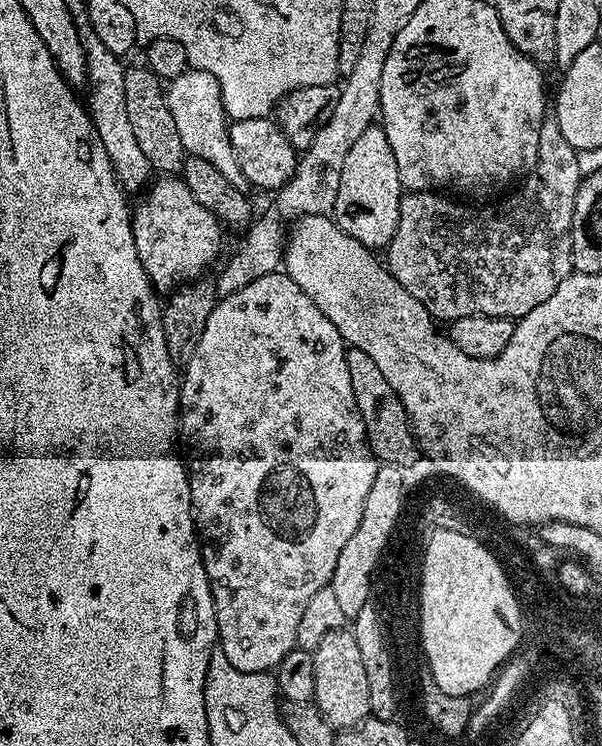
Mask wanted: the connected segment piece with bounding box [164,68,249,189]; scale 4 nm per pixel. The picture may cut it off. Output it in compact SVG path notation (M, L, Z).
M192 68L178 74L178 78L167 81L166 106L174 117L174 126L178 126L178 138L182 138L182 146L189 156L206 158L211 162L234 186L247 189L249 183L238 166L238 158L234 154L234 146L230 144L228 133L229 119L224 112L222 90L214 78L214 74Z

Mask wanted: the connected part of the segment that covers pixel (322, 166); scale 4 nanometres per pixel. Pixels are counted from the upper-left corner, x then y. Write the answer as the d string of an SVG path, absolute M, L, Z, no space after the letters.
M329 112L328 119L332 124L325 120L320 126L323 132L328 132L328 144L320 144L320 140L314 138L314 142L310 142L310 146L303 149L302 155L297 159L290 182L275 193L276 208L284 216L323 216L331 213L338 198L338 186L342 182L342 166L346 162L346 154L350 154L350 146L354 146L354 141L362 134L356 132L352 140L336 140L336 136L340 136L340 128L336 128L336 124L340 124L340 116L334 116Z

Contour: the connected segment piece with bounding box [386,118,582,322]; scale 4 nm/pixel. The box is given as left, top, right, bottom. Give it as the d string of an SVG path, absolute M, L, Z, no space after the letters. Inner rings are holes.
M545 118L540 131L540 156L536 159L534 174L528 180L528 205L515 208L504 204L501 208L471 208L456 200L447 200L439 191L405 191L400 197L398 230L386 249L386 267L406 294L414 294L422 306L437 322L451 322L458 318L489 316L521 320L530 310L542 306L560 283L571 276L572 219L574 202L578 198L582 173L578 166L578 153L558 126L555 118Z

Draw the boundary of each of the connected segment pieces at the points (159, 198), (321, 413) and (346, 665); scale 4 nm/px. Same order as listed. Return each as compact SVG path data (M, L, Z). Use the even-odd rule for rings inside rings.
M164 174L153 179L143 196L144 201L137 208L135 205L132 212L134 246L138 246L138 258L153 288L157 293L168 294L181 284L197 279L203 268L215 262L220 252L222 225L219 218L190 194L183 179L175 175Z
M277 270L266 274L262 278L254 278L254 282L250 282L250 286L242 286L242 290L238 290L234 294L217 299L214 310L210 310L210 318L206 318L206 330L202 330L202 338L198 341L198 346L194 349L190 362L183 365L180 382L178 440L181 445L184 443L182 459L188 470L192 516L196 520L196 534L200 541L202 562L212 587L214 610L216 611L218 646L222 650L222 654L226 654L226 659L230 661L230 666L234 666L234 670L242 670L243 672L272 672L282 662L282 658L286 658L286 654L292 652L293 648L296 647L296 639L298 638L298 622L301 621L302 614L310 603L310 598L314 598L314 594L318 594L318 590L331 585L334 566L338 566L338 558L341 557L342 550L346 547L346 542L350 542L350 537L354 535L354 530L358 530L358 522L362 522L362 506L366 502L366 494L370 494L370 486L374 482L378 461L376 455L370 450L368 439L366 438L366 430L362 422L362 414L354 402L354 386L350 386L350 370L346 367L347 353L348 348L344 343L342 334L338 334L334 322L330 322L330 318L326 318L326 314L322 314L322 310L318 310L318 306L314 306L314 302L310 302L310 297L307 294L302 294L302 286L298 286L298 282L294 282L294 278L290 278L287 272L283 270Z
M341 630L326 634L322 642L318 642L314 658L314 703L320 713L332 723L337 730L354 728L373 715L374 705L370 694L370 682L366 680L366 666L362 664L362 650L358 650L358 642L351 631Z

